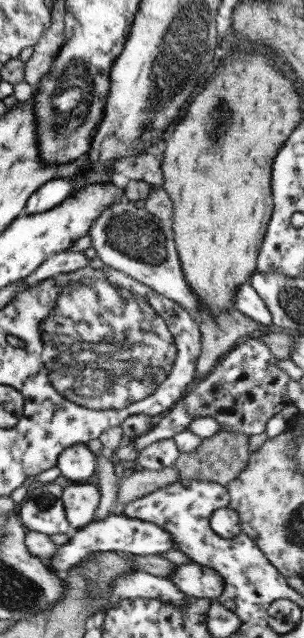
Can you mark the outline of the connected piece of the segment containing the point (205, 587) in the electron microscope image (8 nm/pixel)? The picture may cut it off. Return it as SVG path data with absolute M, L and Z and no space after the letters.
M191 562L174 566L166 580L188 598L213 600L222 591L222 579L213 570Z

